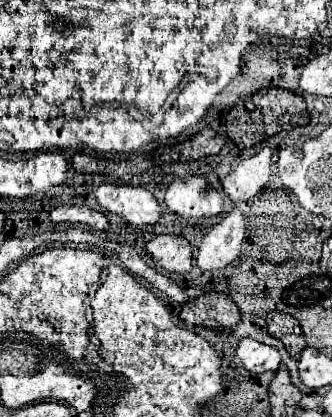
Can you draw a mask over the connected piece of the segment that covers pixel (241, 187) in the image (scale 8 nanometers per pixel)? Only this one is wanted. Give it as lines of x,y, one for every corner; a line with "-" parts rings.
260,151
258,155
242,161
224,181
224,193
232,203
246,203
250,201
258,191
268,187
270,181
270,157
272,151

